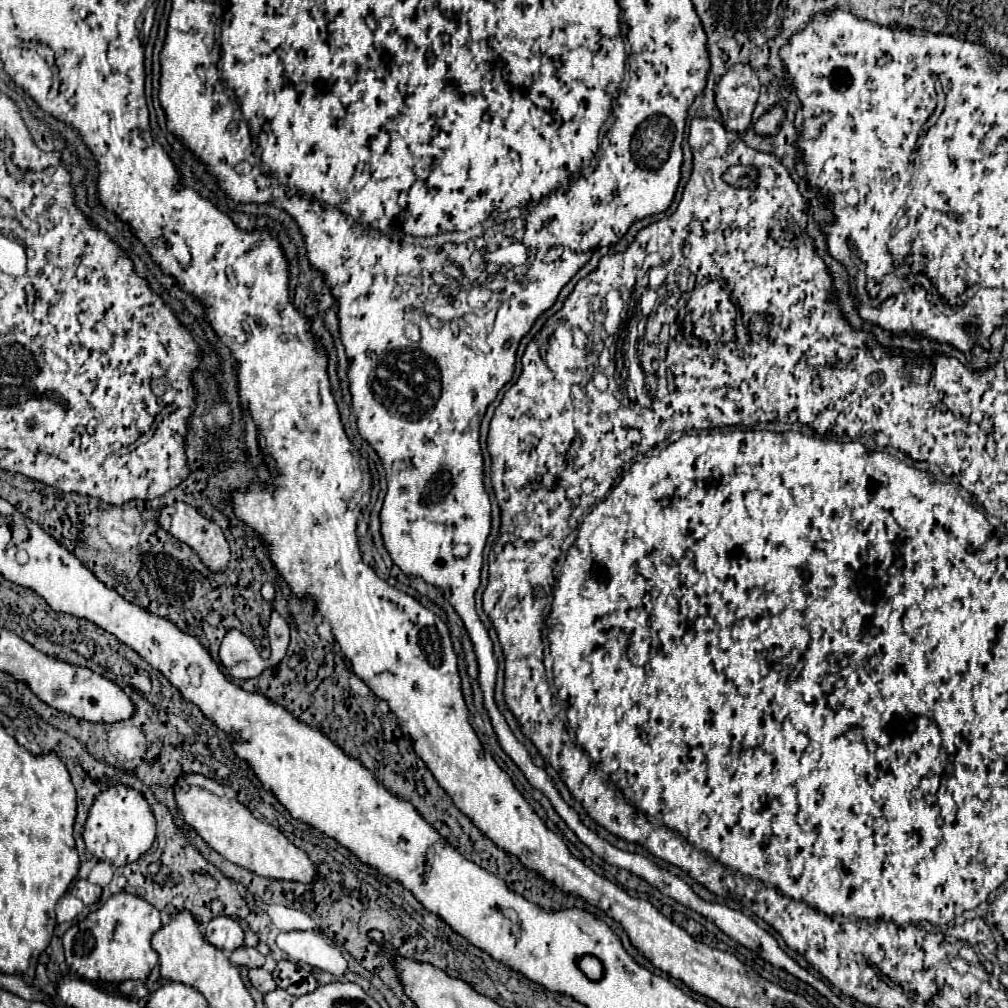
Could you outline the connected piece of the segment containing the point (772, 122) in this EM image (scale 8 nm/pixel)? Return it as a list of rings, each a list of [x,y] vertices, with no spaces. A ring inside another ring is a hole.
[[[772,108],[772,110],[764,114],[764,116],[754,124],[754,130],[756,130],[758,134],[772,134],[772,132],[776,132],[778,122],[782,120],[782,116],[780,116],[778,112],[782,112],[782,110],[780,110],[780,108]]]

